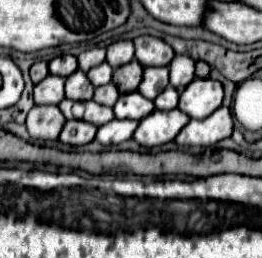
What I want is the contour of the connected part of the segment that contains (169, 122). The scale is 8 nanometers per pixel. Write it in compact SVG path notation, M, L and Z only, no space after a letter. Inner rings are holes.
M179 109L153 111L151 115L139 121L139 127L133 139L143 147L157 147L173 141L187 123L189 123L189 117Z

